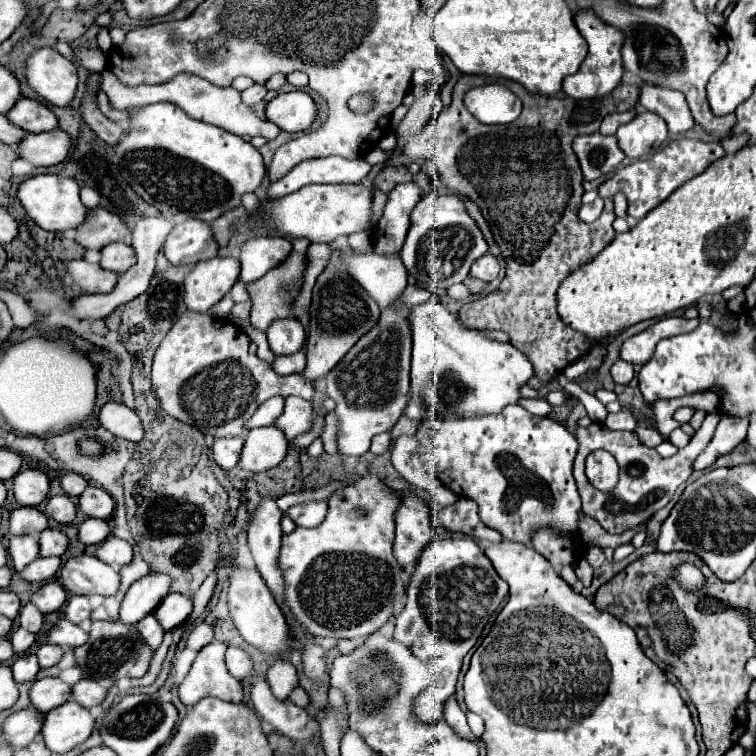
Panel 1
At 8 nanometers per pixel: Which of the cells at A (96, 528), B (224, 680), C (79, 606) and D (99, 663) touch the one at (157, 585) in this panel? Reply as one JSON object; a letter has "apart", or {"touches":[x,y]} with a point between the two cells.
{"A":"apart","B":"apart","C":"apart","D":{"touches":[127,623]}}

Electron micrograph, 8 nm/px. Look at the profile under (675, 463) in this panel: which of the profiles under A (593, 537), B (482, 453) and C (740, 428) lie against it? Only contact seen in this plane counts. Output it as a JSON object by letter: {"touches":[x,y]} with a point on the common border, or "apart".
{"A":{"touches":[606,530]},"B":{"touches":[574,478]},"C":{"touches":[708,443]}}

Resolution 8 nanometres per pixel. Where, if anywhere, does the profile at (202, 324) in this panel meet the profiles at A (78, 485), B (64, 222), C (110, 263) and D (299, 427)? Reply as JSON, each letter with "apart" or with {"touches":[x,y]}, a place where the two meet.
{"A":"apart","B":"apart","C":"apart","D":{"touches":[300,397]}}

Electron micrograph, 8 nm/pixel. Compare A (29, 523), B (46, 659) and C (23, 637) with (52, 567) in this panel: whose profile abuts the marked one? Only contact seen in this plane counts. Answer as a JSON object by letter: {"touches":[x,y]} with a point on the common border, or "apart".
{"A":"apart","B":"apart","C":"apart"}

